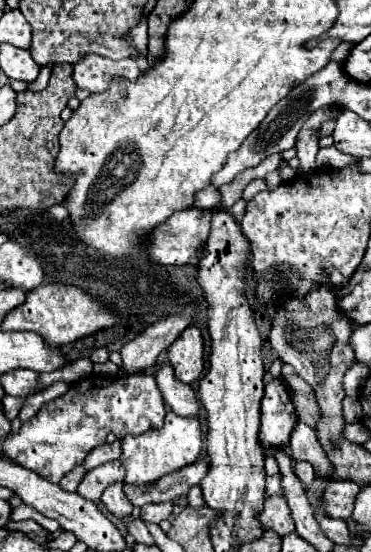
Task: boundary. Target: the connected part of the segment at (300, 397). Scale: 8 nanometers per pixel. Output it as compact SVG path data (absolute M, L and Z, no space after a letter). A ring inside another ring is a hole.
M296 374L286 376L284 380L290 386L290 392L294 396L294 406L296 406L300 422L306 422L310 428L316 428L322 414L320 414L320 406L318 406L314 390Z

